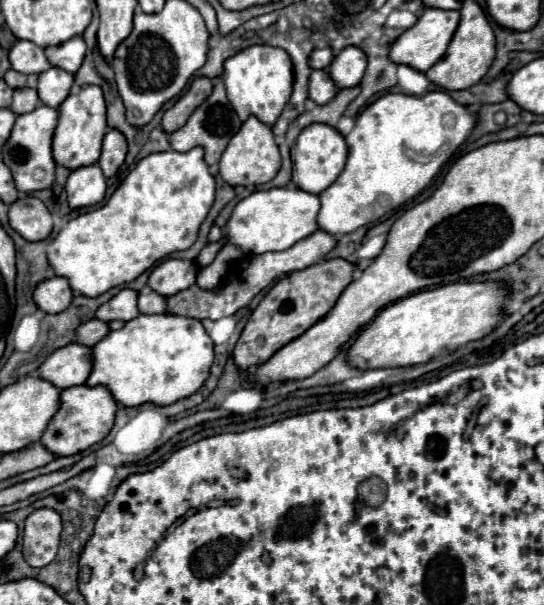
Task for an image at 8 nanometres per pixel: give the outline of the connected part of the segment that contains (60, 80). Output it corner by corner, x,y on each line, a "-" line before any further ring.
50,68
38,78
38,98
42,104
50,108
58,108
64,98
70,94
70,86
74,82
74,76
60,68

